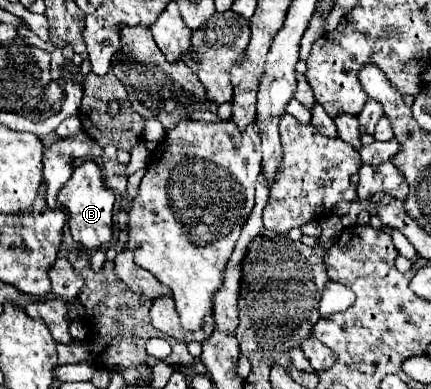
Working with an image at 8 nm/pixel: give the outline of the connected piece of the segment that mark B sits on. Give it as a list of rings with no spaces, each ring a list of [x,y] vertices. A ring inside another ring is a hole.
[[[86,160],[78,168],[74,168],[70,180],[58,192],[58,204],[64,206],[70,216],[68,226],[70,226],[70,234],[76,240],[78,248],[92,254],[94,250],[106,248],[112,242],[114,238],[114,228],[112,228],[114,200],[116,200],[114,192],[104,186],[102,170],[94,160]]]

